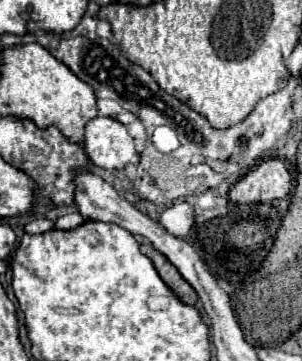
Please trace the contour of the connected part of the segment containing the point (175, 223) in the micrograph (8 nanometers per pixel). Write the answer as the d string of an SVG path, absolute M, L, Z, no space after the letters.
M176 202L174 206L166 208L158 220L168 232L174 232L174 236L186 236L186 240L196 242L192 234L194 226L194 210L188 202Z

